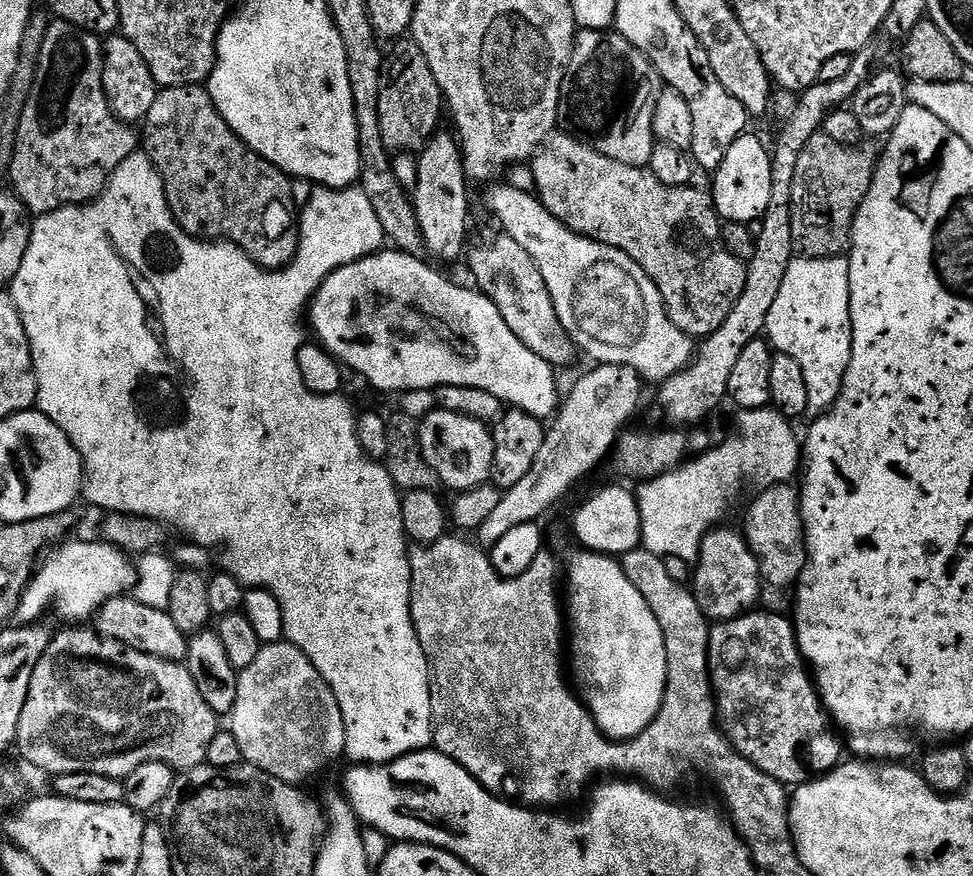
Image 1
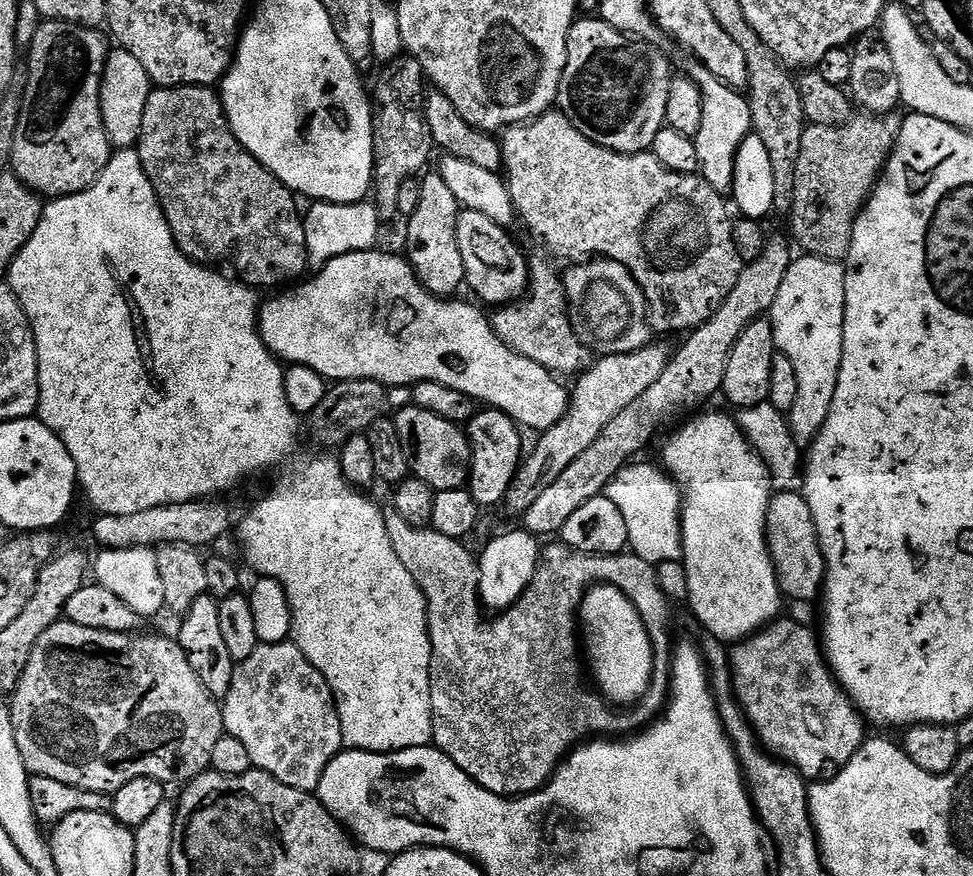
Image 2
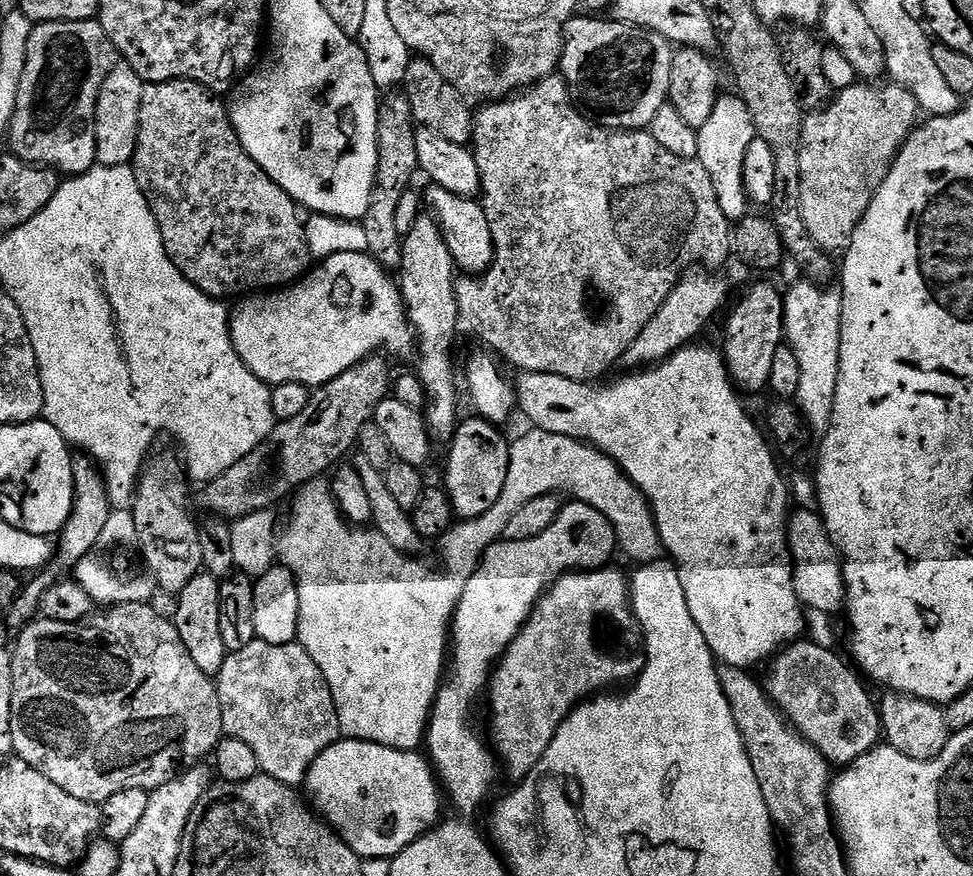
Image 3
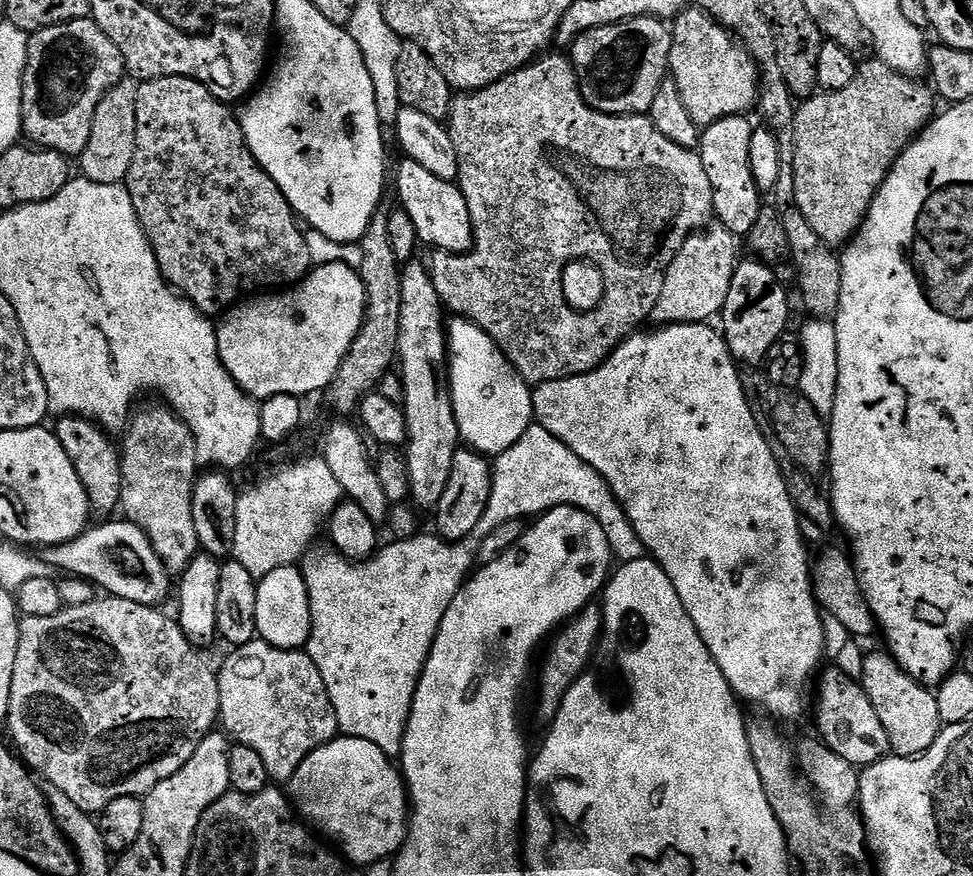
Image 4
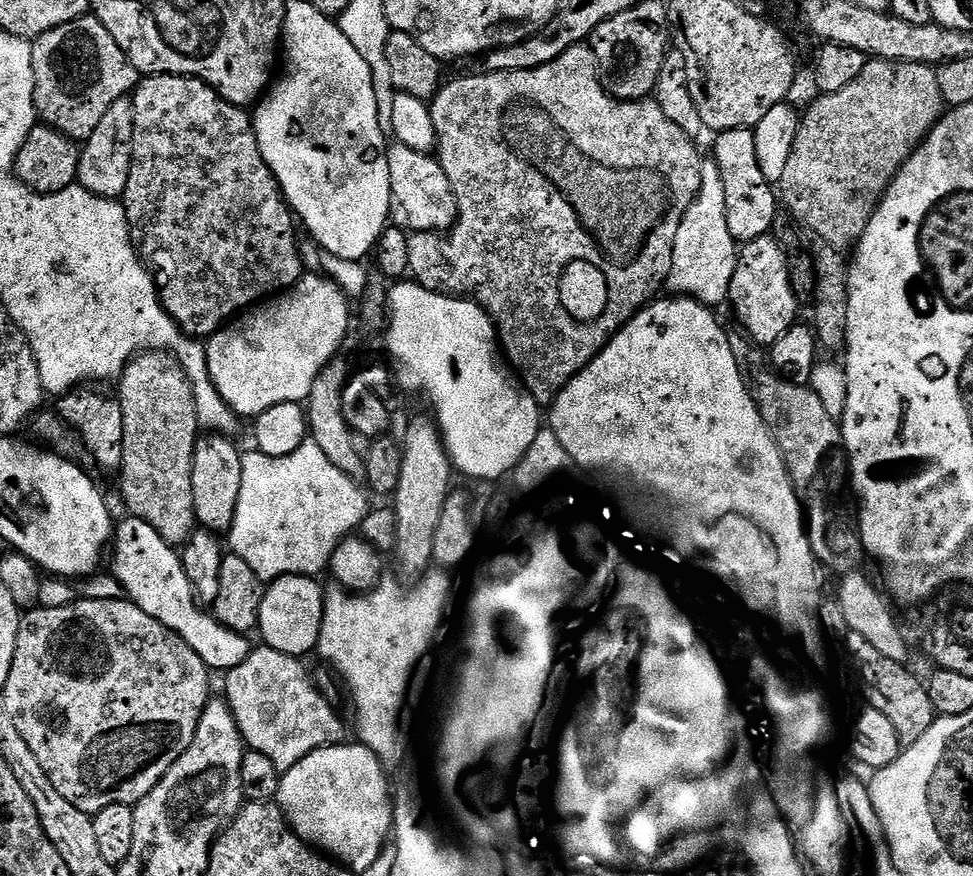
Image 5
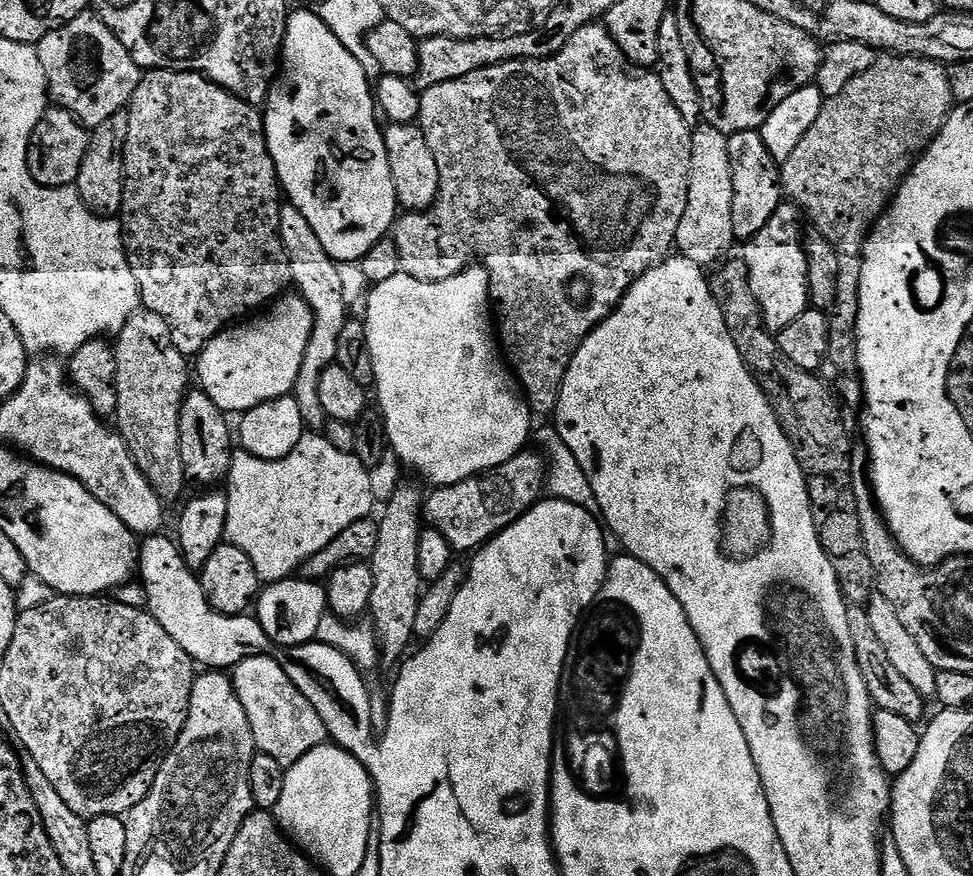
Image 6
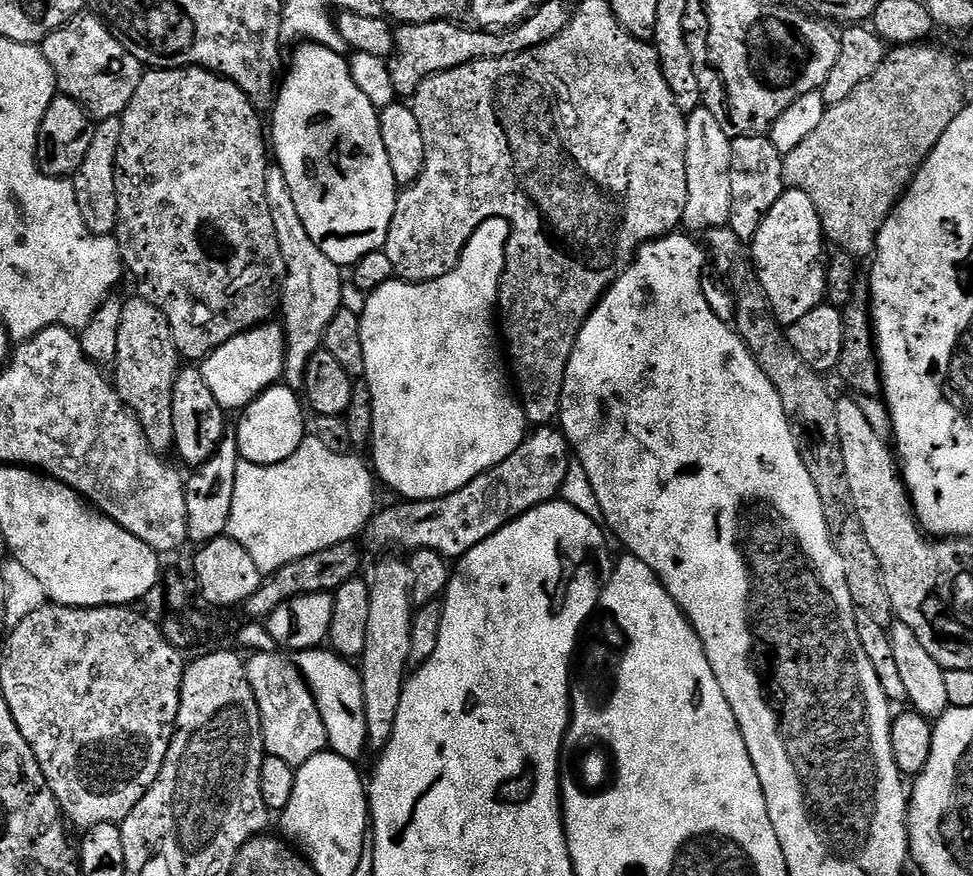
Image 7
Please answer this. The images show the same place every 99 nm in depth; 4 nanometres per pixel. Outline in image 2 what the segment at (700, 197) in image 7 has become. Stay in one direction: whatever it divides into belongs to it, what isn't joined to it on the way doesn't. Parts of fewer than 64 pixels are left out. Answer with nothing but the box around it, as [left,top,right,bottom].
[506,342,673,514]

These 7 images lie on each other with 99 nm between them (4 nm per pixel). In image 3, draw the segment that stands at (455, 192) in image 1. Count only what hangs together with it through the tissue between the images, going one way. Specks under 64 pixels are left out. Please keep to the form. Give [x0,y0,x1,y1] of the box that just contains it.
[398,214,462,446]

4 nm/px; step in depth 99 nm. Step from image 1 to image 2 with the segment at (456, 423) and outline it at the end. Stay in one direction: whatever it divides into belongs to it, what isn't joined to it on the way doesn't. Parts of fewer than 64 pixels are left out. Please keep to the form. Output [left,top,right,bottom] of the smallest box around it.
[394,406,472,492]

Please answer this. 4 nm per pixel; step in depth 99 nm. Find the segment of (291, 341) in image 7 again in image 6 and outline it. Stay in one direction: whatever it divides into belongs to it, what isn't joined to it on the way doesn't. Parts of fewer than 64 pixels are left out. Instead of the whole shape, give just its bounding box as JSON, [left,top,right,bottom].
[280,202,350,430]

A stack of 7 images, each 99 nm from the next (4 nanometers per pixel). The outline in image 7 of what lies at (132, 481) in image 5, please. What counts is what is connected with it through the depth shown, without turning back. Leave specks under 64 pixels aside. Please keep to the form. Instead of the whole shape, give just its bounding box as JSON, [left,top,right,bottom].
[114,299,182,454]

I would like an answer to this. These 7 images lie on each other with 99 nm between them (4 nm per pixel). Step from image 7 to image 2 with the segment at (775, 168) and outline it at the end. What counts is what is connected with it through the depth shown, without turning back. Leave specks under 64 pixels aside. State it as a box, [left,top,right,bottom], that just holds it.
[686,62,752,197]

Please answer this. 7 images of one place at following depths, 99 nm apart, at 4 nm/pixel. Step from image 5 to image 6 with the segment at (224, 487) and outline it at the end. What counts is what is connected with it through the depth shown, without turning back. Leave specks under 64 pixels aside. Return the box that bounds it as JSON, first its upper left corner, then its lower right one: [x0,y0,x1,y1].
[180,390,234,490]

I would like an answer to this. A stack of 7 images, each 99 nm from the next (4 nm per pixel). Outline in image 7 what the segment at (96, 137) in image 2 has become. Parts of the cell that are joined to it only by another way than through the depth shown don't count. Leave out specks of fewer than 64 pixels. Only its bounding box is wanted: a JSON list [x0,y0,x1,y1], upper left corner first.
[42,15,146,122]

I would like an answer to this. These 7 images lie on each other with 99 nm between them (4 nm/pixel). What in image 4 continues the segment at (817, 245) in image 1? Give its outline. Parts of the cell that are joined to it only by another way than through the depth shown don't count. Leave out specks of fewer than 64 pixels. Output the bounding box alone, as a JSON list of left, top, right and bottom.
[794,58,938,246]

